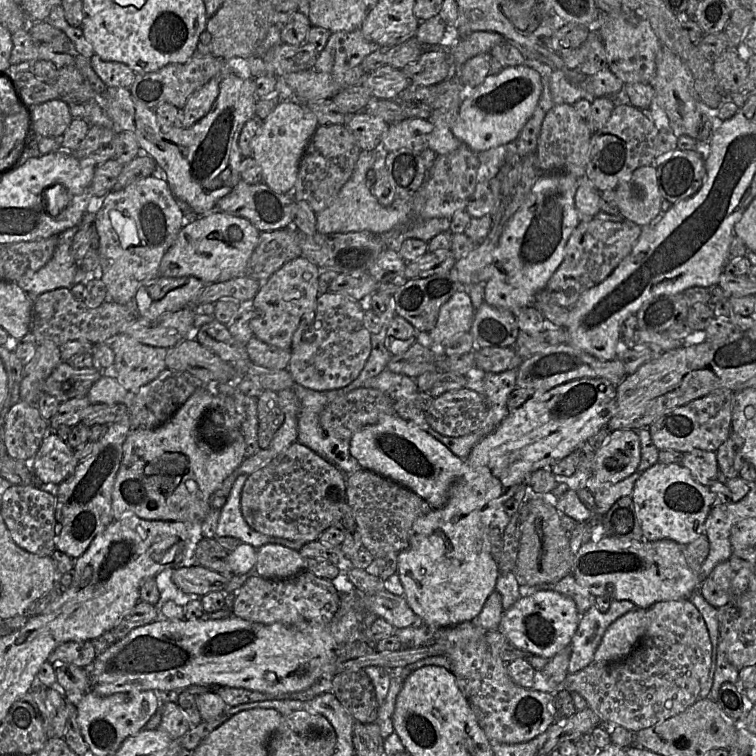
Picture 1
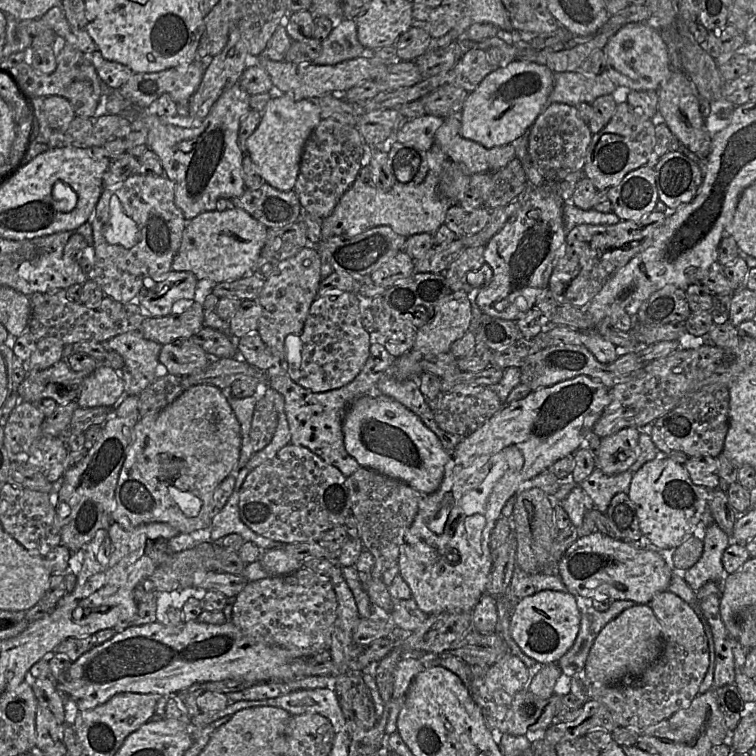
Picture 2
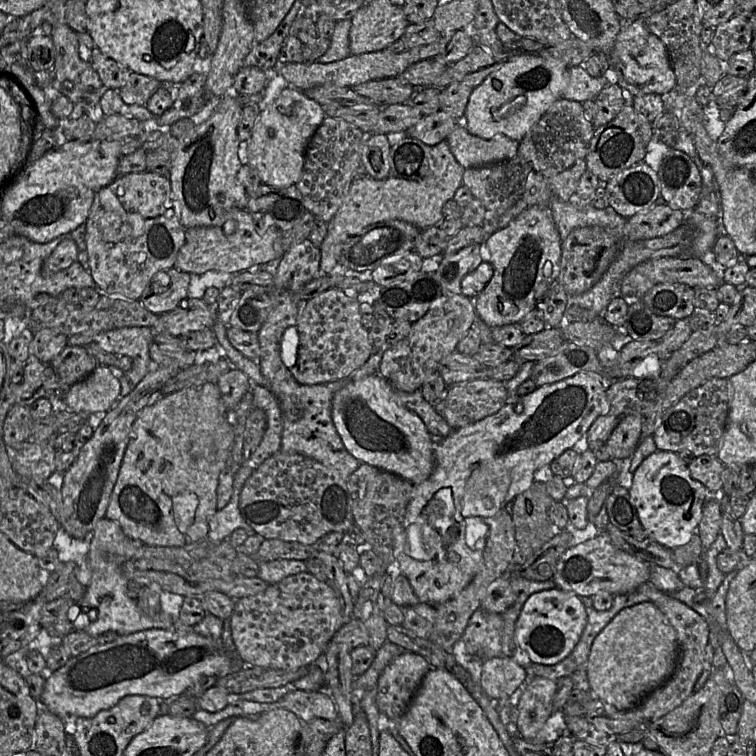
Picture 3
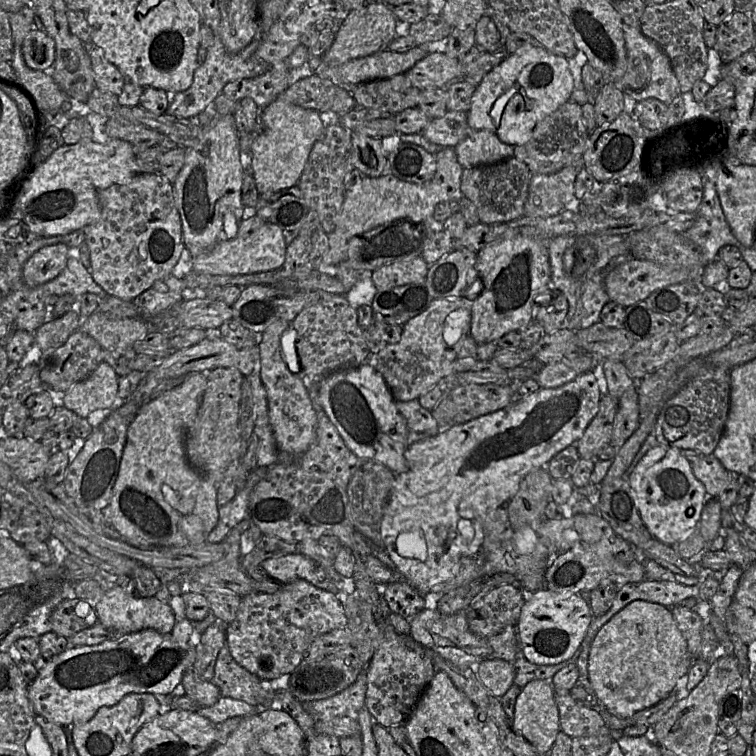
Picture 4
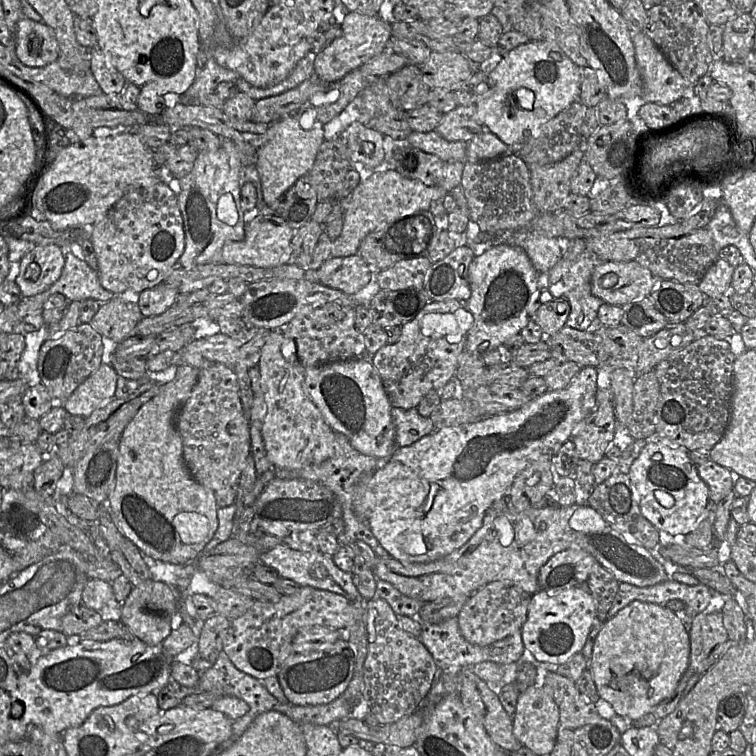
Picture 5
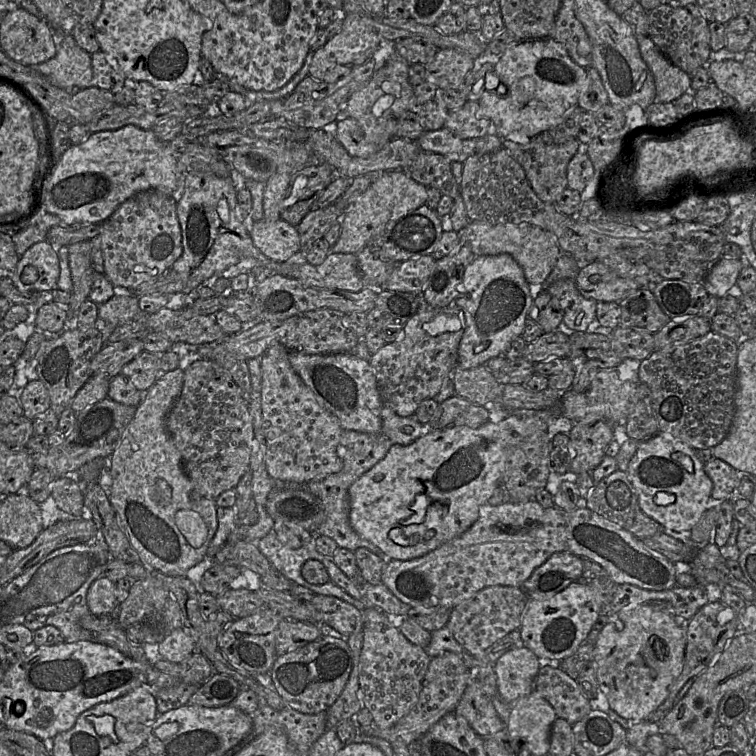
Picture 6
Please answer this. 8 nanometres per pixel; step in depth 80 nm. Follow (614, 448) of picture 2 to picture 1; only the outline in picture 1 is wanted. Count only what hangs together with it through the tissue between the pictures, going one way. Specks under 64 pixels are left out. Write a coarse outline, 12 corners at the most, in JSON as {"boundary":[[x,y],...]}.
{"boundary":[[611,431],[592,475],[619,482],[637,471],[637,431]]}

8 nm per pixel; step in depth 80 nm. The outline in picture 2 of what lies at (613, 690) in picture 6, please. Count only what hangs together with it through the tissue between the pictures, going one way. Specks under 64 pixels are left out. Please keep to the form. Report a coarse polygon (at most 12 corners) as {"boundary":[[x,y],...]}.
{"boundary":[[649,604],[623,610],[599,632],[583,678],[608,686],[658,656]]}

